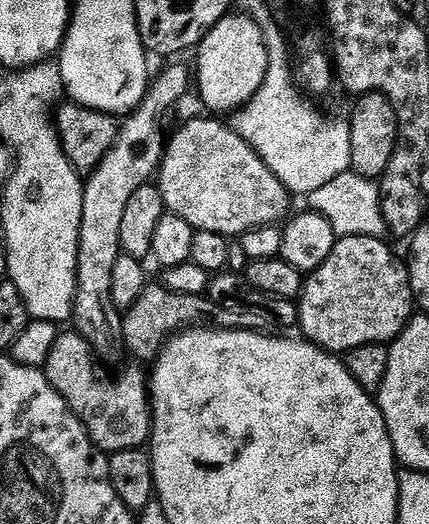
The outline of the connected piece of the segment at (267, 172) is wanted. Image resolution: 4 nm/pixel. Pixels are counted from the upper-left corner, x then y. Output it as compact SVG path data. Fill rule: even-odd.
M219 118L207 119L211 120L189 121L172 140L170 137L166 141L163 158L157 169L157 187L163 195L164 209L170 215L183 217L196 232L213 230L213 234L228 238L239 238L250 228L282 221L289 199L287 187L274 176L269 166L265 166L251 145L239 137L234 127L226 128Z

